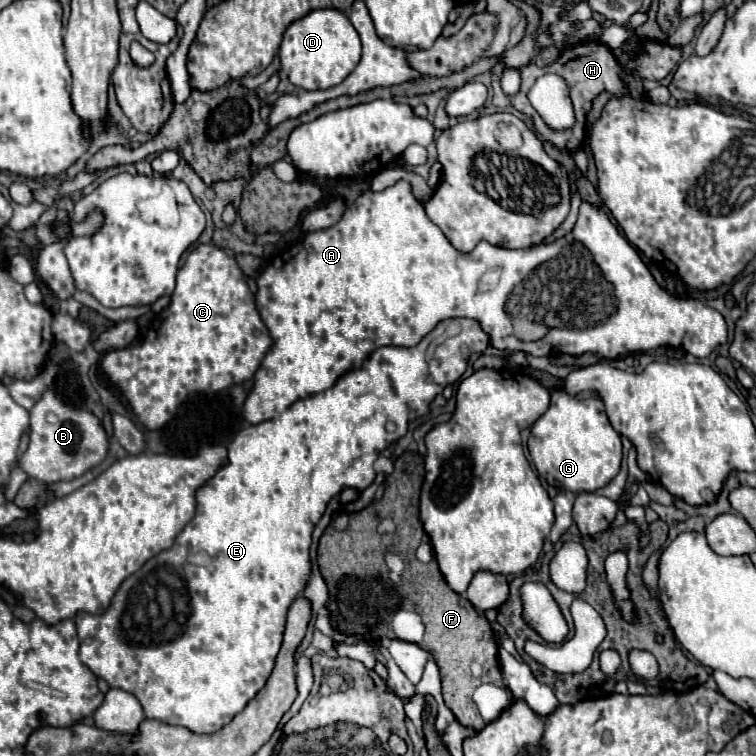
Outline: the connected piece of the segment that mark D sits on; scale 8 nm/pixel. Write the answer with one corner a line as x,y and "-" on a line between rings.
314,10
308,16
292,22
284,34
284,40
279,48
279,57
282,68
288,72
288,80
304,90
326,90
340,84
360,62
360,38
354,26
350,24
348,16
340,10

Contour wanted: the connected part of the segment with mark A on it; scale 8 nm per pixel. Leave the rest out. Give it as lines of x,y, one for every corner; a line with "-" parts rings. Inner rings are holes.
400,180
396,182
394,186
382,190
382,192
362,192
350,206
348,210
344,212
344,216
340,218
338,224
334,224
332,228
326,228
326,230
318,230
318,232
308,232
296,246
296,252
292,254
290,260
286,260
282,266
278,266
278,262
272,262
268,264
260,276
256,278
256,308
266,324
266,328
270,330
270,336
272,336
272,348
268,350
264,362
260,364
256,376
254,376
254,386
244,402
244,408
242,408
242,418
248,422
248,424
260,424
262,420
270,420
274,416
280,416
286,408
290,408
296,400
302,400
310,394
318,394
318,392
324,392
328,388
332,388
336,384
336,380
340,376
344,376
348,370
354,370
354,368
362,368
362,364
370,358
370,354
374,352
374,348
380,348
380,346
414,346
418,344
428,332
432,332
436,328
438,322
442,320
448,320
448,318
456,318
456,316
464,316
464,318
474,318
480,322
482,330
486,334
490,334
490,342
494,348
498,350
508,350
508,352
516,352
516,350
522,350
526,354
532,354
532,356
548,356
552,352
564,352
564,354
570,354
570,356
582,356
586,352
594,352
598,354
600,358
606,358
606,360
614,360
616,356
624,356
624,354
630,354
630,352
648,352
648,350
654,350
658,346
664,346
664,344
670,344
670,346
682,346
686,352
690,352
692,356
696,358
706,358
714,348
718,348
720,344
726,344
728,340
728,326
726,326
726,320
720,312
708,308
704,302
700,300
676,300
672,298
668,292
664,292
656,280
652,278
650,270
644,266
644,262
640,260
638,252
628,244
628,240
618,232
618,228
610,222
608,214
588,202
582,202
580,206
580,216
578,216
578,222
576,226
572,228
570,234
566,234
564,238
558,238
556,242
548,244
548,242
542,242
534,248
524,248
524,250
504,250
504,248
498,248
498,246
492,246
488,242
480,242
472,252
464,254
464,252
458,252
448,240
446,236
442,234
442,230
432,224
432,220
426,216
424,212
424,204
412,194
412,186
406,182
406,180
-
578,246
584,246
582,252
578,252
-
514,318
526,318
526,324
520,328
520,322
518,322
518,328
514,326
-
542,324
548,328
548,332
542,336
542,338
534,338
536,334
536,326

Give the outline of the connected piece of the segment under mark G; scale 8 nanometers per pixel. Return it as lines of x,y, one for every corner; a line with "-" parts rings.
564,390
550,392
550,408
532,424
528,438
530,458
538,474
554,488
568,492
596,492
620,470
622,442
612,428
598,396
572,396

